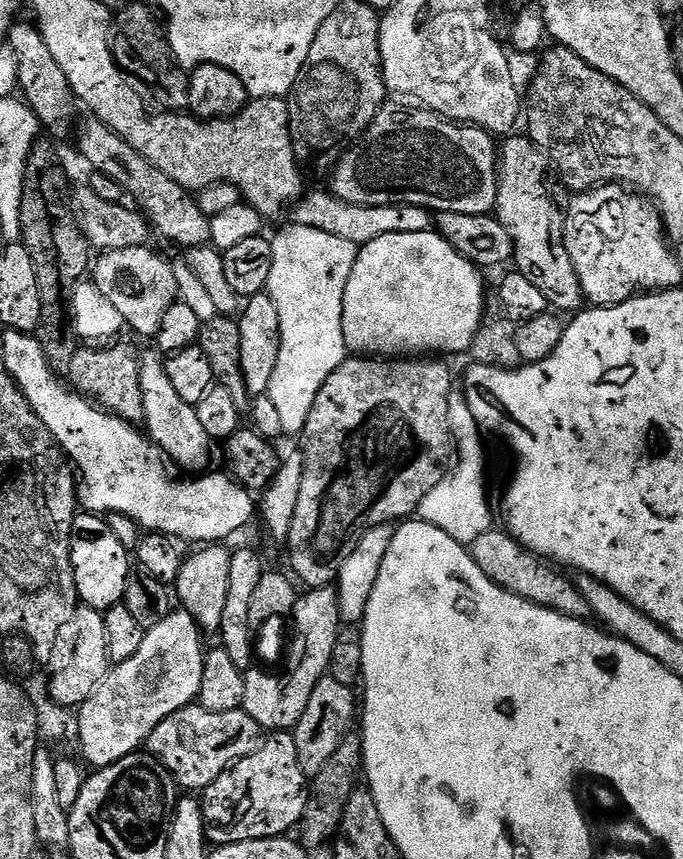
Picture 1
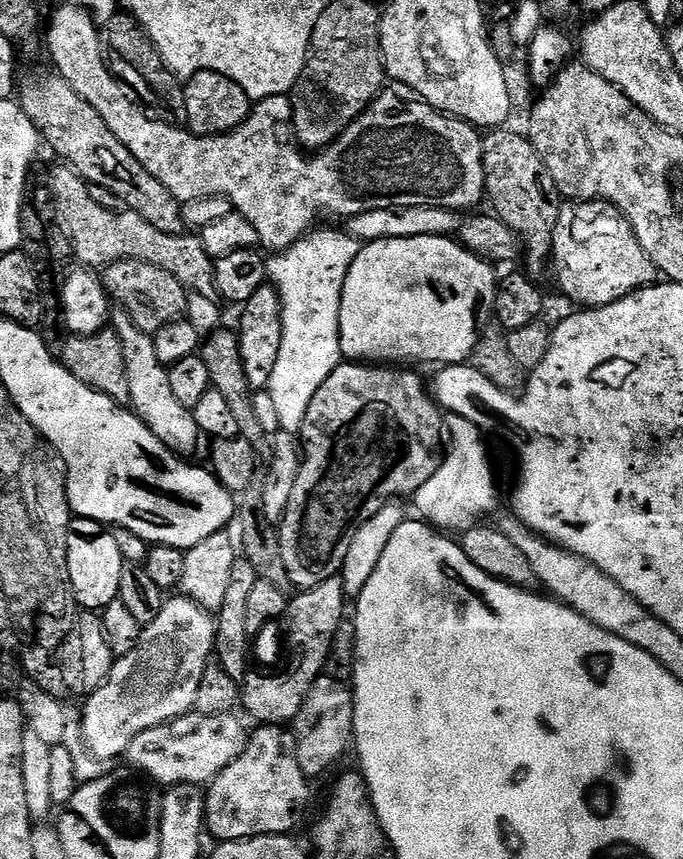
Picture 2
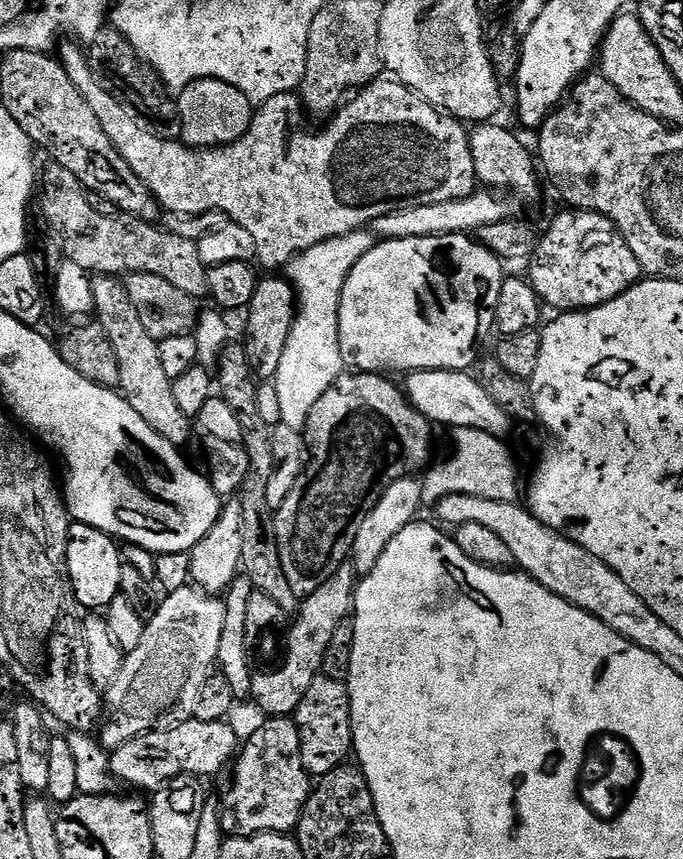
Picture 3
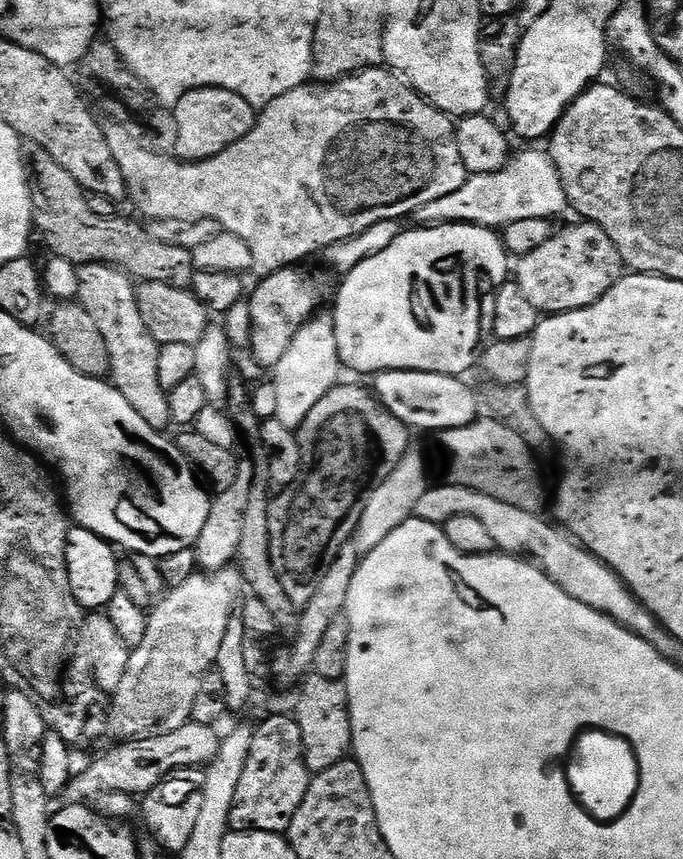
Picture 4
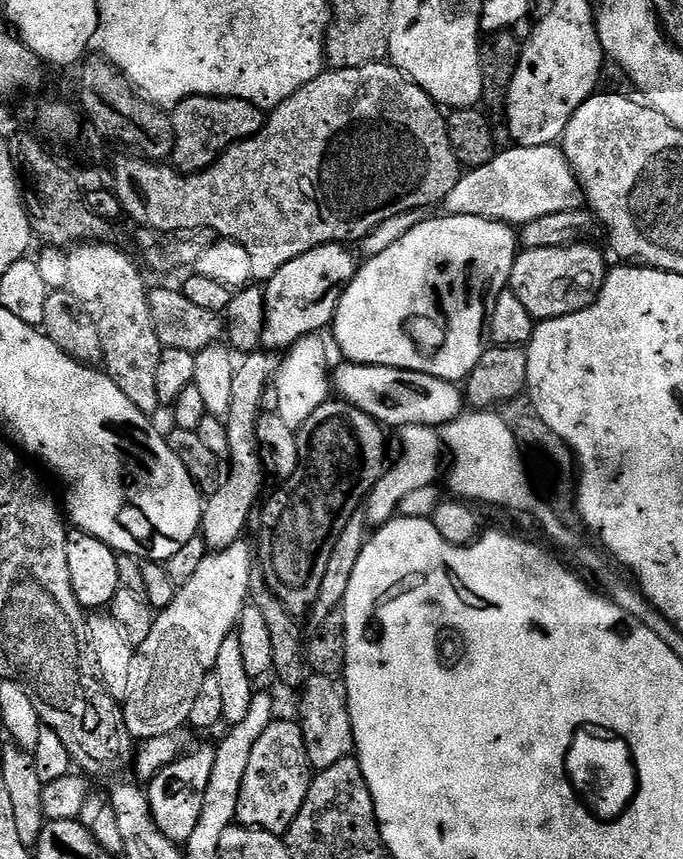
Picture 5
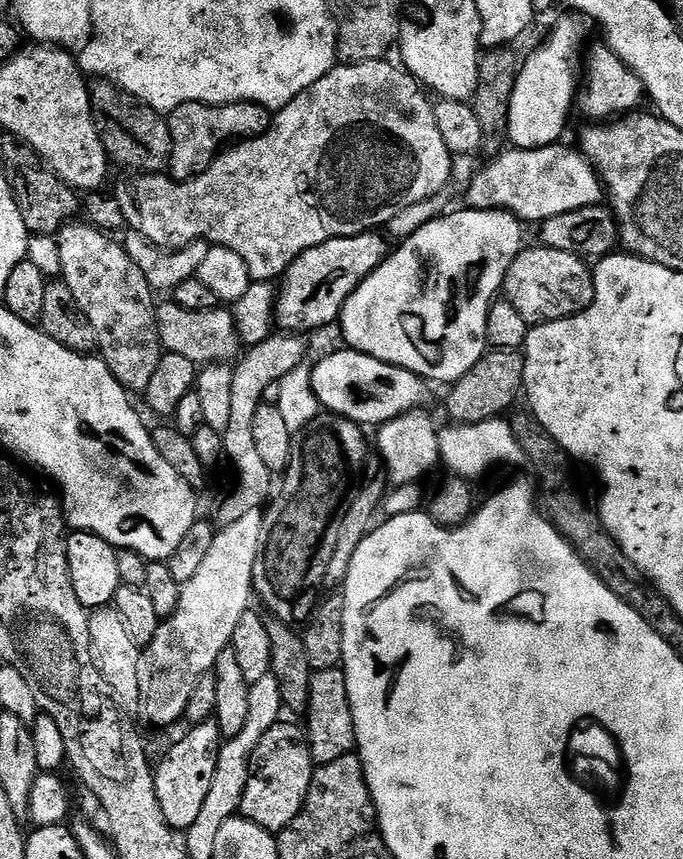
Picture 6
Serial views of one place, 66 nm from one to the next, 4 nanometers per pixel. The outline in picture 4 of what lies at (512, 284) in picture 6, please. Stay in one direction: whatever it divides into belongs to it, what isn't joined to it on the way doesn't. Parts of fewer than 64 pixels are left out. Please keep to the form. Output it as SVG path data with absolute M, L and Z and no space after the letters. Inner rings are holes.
M576 223L580 224L561 227L550 242L515 261L515 282L522 286L522 294L530 298L530 303L541 314L571 314L579 308L589 308L601 300L622 275L620 254L607 234L597 224Z

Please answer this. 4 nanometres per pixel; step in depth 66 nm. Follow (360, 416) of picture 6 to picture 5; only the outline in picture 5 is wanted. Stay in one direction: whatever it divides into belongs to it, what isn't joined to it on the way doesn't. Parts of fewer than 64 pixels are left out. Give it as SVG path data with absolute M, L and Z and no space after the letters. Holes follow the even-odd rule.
M341 363L341 368L334 372L334 392L346 404L353 404L370 418L374 418L385 429L399 430L411 424L425 424L428 428L439 429L452 420L458 419L466 408L466 400L461 389L455 383L444 381L414 370L402 370L390 366L374 366L373 364Z

